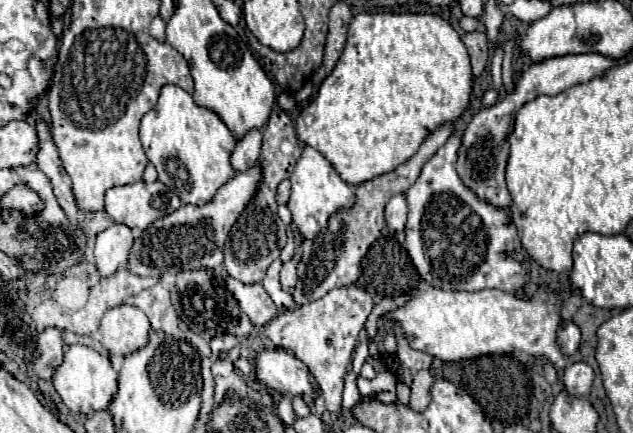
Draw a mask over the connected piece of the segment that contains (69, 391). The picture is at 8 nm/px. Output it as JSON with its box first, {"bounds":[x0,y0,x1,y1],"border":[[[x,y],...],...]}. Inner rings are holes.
{"bounds":[52,345,118,415],"border":[[[68,345],[62,363],[56,367],[52,375],[54,389],[62,397],[64,405],[74,413],[84,413],[84,415],[92,411],[108,409],[112,395],[116,393],[116,379],[118,373],[112,369],[110,359],[84,345]]]}

